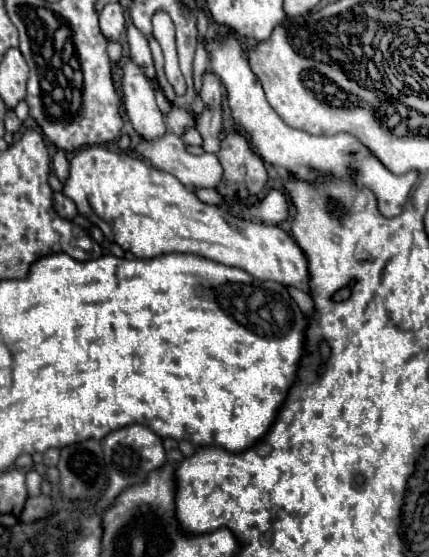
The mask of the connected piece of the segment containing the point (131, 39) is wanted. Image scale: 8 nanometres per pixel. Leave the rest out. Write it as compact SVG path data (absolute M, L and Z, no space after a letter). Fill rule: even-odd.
M128 25L128 43L130 43L132 61L140 67L148 67L148 75L154 75L152 55L148 51L148 41L144 39L144 35L134 25Z

